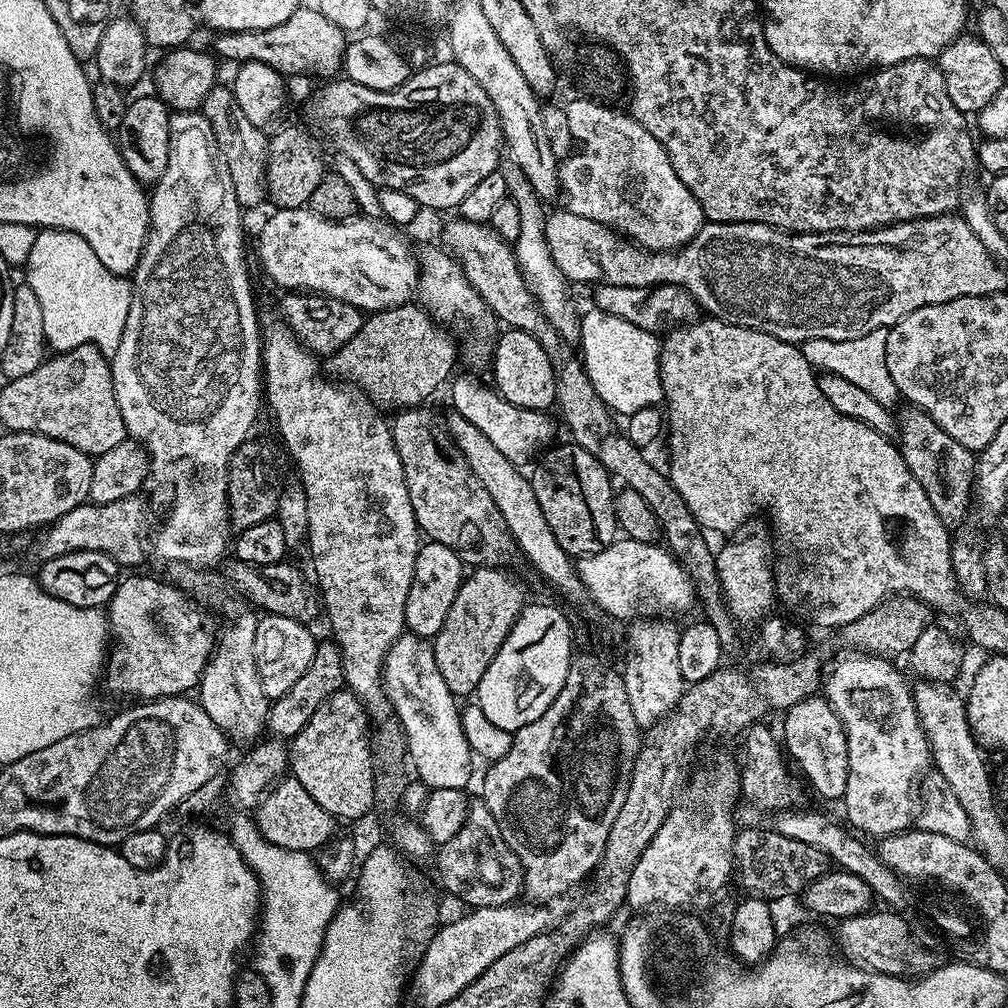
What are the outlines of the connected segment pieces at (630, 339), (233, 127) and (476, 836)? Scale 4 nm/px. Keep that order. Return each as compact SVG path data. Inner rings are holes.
M599 313L595 317L592 328L600 332L593 338L592 344L600 352L613 356L616 360L624 363L624 388L616 376L608 376L604 384L599 378L593 379L592 385L598 394L598 398L604 400L604 405L610 410L615 409L615 404L624 400L625 417L630 417L638 410L657 407L663 401L664 391L660 385L660 345L657 333L647 332L634 322L626 322L626 318L614 318L614 314Z
M228 86L212 88L210 94L206 94L202 111L210 122L220 157L230 170L230 182L234 182L234 194L241 209L258 207L266 200L266 169L270 159L270 140L265 129L255 128L246 119L246 114L242 114L242 106L238 106L238 98L234 98L232 89Z
M476 798L469 803L466 820L462 822L462 830L450 838L450 842L439 845L436 856L436 872L440 875L439 887L457 896L469 909L493 908L513 903L516 895L521 895L524 887L524 867L520 860L506 846L506 838L502 838L502 830L498 830L498 822L494 822L494 814L484 804L483 799Z

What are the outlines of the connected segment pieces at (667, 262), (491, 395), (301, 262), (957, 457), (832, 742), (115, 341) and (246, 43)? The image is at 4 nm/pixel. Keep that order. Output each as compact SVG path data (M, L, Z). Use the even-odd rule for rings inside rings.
M564 208L560 212L549 213L544 224L551 257L569 281L576 282L587 274L589 260L600 271L599 279L614 286L649 289L654 284L673 284L685 288L700 306L707 302L708 292L716 292L716 305L711 312L713 317L765 332L797 346L810 339L861 338L870 332L868 312L872 312L872 308L880 308L880 296L888 296L888 292L884 292L884 288L876 288L876 284L880 284L880 280L888 280L884 272L888 272L888 256L896 256L896 246L861 242L841 248L825 247L822 255L815 251L803 251L794 260L779 252L775 245L777 239L768 228L705 222L697 231L700 239L691 248L685 249L680 256L670 257L665 250L652 250L645 254L615 227L594 222L594 218L582 218Z
M472 376L457 378L453 379L448 388L451 407L468 422L477 426L478 430L517 467L524 468L528 462L533 463L555 441L556 426L547 411L512 405L500 397L493 387L488 384L487 387Z
M305 206L302 208L276 208L273 216L264 224L264 229L260 232L260 264L264 267L264 272L283 290L303 290L321 296L338 298L342 302L350 302L350 306L359 308L365 313L383 312L386 308L397 308L403 304L409 303L413 299L414 293L418 288L418 260L408 249L408 244L404 241L403 231L397 230L393 225L384 222L377 223L375 219L369 219L363 214L351 216L349 220L327 220L318 214L314 214L312 209Z
M904 406L898 412L898 447L900 456L910 466L910 474L918 478L930 506L940 515L945 524L961 520L966 516L966 508L974 496L977 457L969 448L954 442L934 418L915 406Z
M813 694L783 713L782 744L787 755L792 760L796 759L795 767L804 771L804 776L812 783L813 790L828 800L839 801L846 790L848 777L848 734L844 731L843 721L827 699L820 697L819 700L818 697L819 695Z
M61 228L37 231L26 271L26 282L42 305L44 343L53 353L93 344L109 358L115 354L130 311L131 279L106 270L86 238Z
M301 6L296 9L286 22L274 26L270 30L246 30L245 32L217 32L211 37L211 51L215 53L221 61L236 60L237 65L246 62L262 62L274 70L278 70L285 77L302 76L307 74L309 77L324 76L320 78L332 78L341 71L344 63L344 49L346 47L346 34L334 22L330 22L315 7Z

